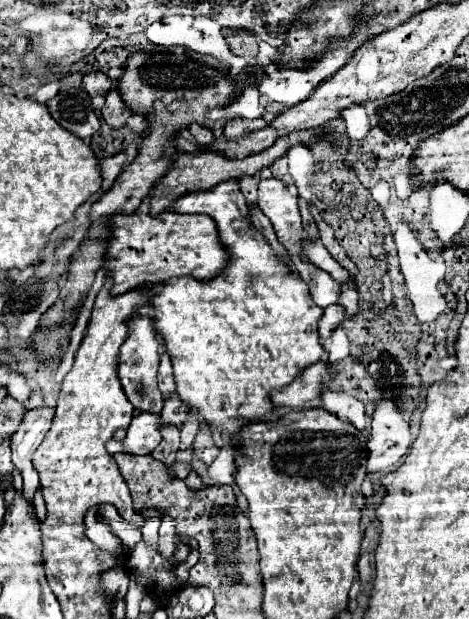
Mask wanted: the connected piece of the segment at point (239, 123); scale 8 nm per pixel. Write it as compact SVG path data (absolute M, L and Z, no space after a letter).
M232 118L226 122L224 126L224 136L226 138L240 138L246 132L254 132L254 130L262 130L266 126L266 122L262 118L256 120L246 120L246 118Z

